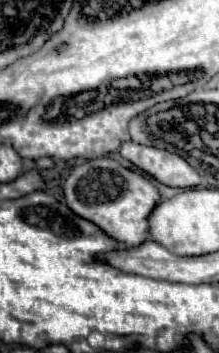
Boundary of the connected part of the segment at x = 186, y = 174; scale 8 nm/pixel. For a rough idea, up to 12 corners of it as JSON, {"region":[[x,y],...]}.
{"region":[[125,142],[119,154],[165,186],[195,188],[181,156]]}

